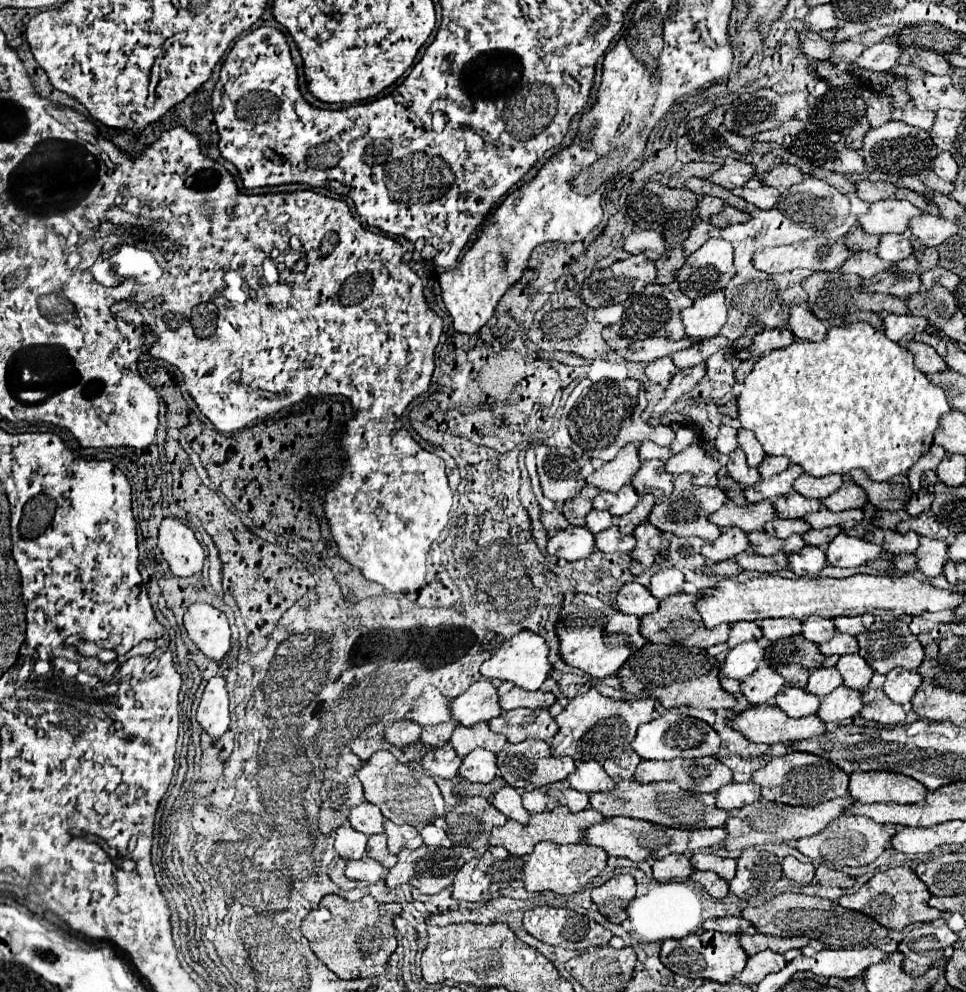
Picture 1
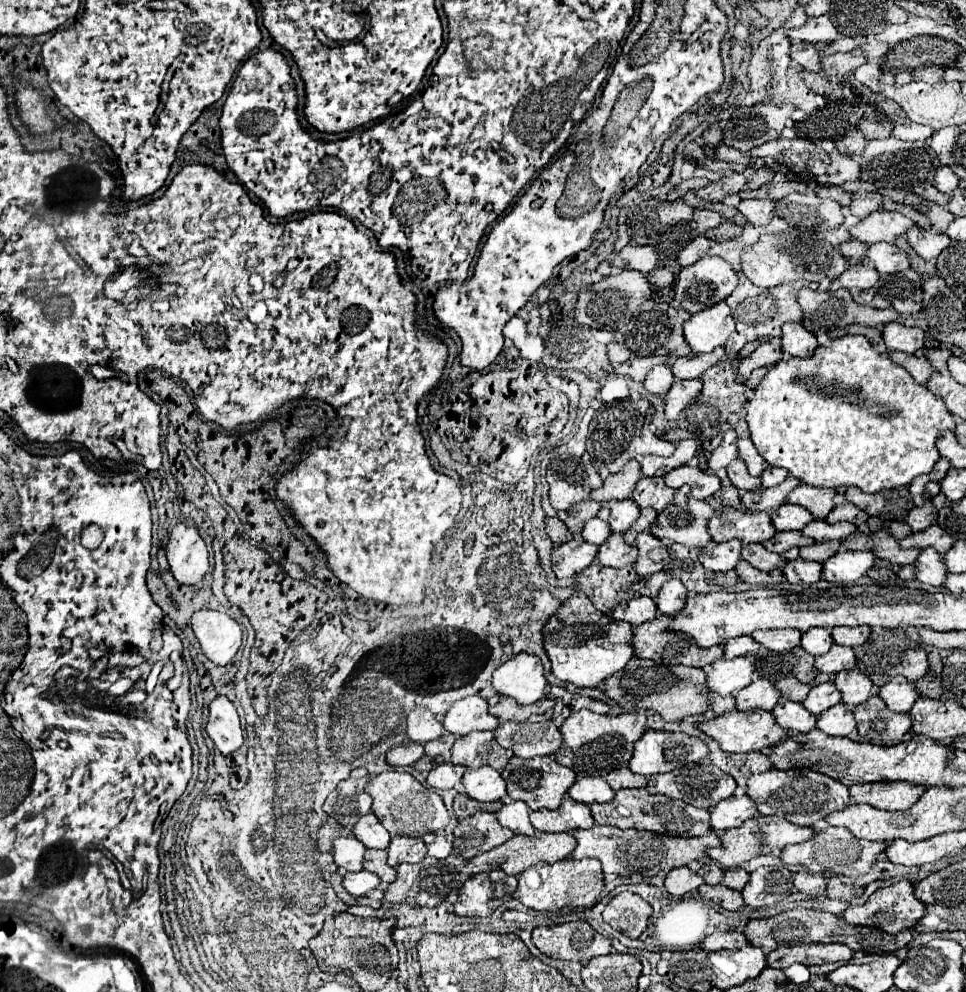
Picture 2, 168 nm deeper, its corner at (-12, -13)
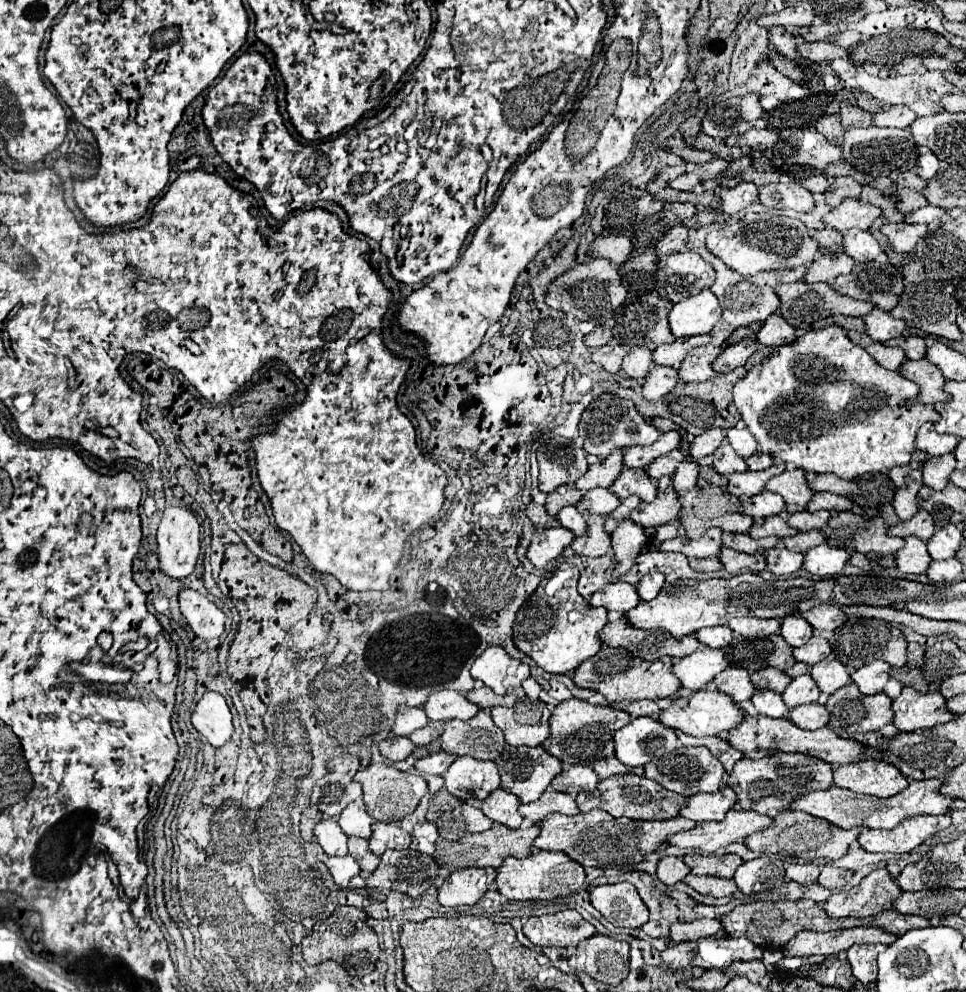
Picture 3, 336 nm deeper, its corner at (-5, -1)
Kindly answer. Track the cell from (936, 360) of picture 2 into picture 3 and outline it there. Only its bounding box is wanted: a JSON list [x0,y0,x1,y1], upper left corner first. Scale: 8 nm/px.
[903,336,925,360]

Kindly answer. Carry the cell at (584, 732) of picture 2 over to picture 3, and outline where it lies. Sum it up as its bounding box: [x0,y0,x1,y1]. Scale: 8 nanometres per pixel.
[545,700,629,766]

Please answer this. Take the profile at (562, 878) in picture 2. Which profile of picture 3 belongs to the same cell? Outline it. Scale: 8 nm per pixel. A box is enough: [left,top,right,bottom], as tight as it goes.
[497,852,585,900]

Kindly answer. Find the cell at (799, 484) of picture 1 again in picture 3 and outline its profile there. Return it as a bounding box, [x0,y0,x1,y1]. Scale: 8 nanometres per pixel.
[765,468,813,512]

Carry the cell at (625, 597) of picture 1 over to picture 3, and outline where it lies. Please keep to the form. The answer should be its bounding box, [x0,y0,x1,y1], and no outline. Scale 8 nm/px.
[589,582,639,614]

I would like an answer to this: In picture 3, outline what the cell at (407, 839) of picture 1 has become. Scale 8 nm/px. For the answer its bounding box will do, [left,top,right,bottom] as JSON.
[369,822,411,856]

